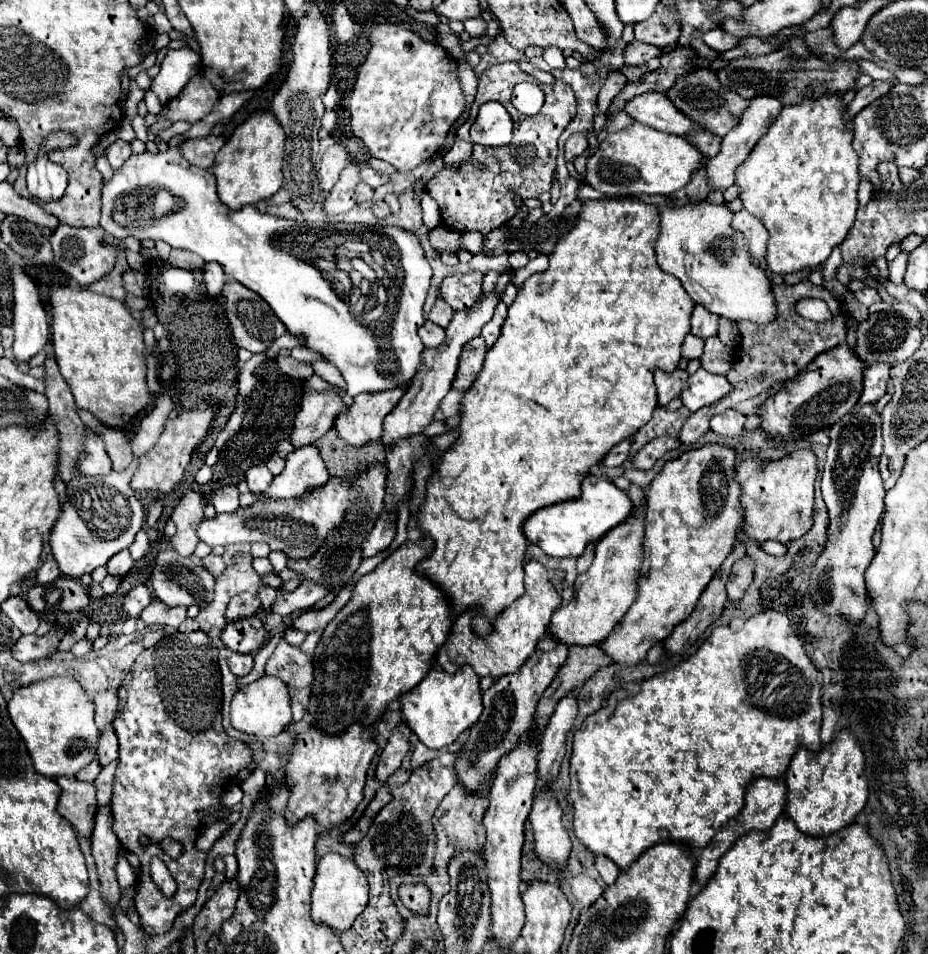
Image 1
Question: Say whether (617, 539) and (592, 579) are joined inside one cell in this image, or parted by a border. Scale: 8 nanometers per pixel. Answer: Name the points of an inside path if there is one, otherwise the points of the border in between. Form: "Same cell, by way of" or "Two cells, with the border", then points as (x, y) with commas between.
Same cell, by way of (603, 549)

